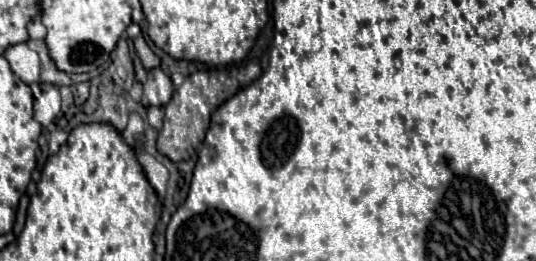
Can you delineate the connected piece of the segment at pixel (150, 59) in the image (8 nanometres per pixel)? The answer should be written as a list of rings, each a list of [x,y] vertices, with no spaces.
[[[139,36],[135,40],[135,50],[137,50],[137,56],[139,56],[139,60],[141,60],[141,64],[143,64],[145,70],[151,70],[151,68],[159,66],[159,58],[149,50],[149,46],[145,44],[143,36]]]

